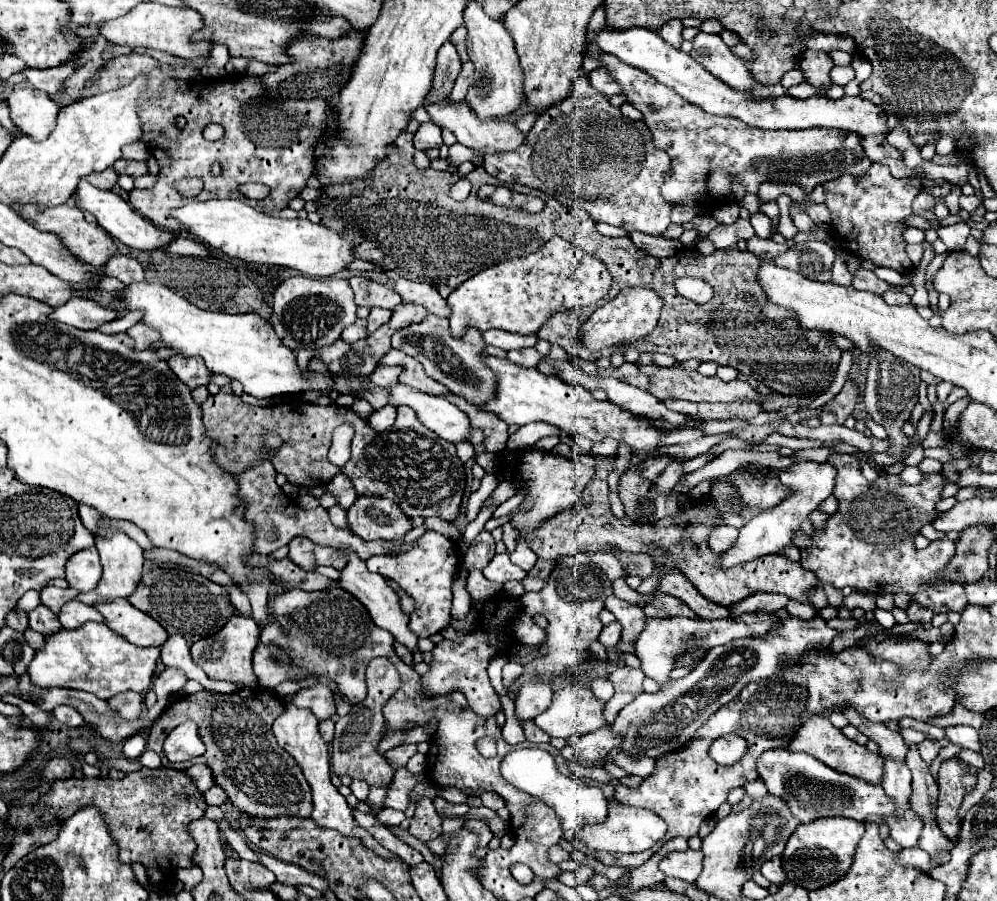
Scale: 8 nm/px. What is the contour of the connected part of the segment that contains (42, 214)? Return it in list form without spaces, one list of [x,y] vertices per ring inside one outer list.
[[[29,203],[29,205],[11,205],[15,209],[17,215],[21,215],[25,221],[29,221],[33,227],[41,229],[41,231],[49,231],[49,233],[55,233],[63,243],[65,247],[75,255],[79,257],[81,261],[93,265],[93,267],[101,267],[105,265],[105,261],[117,253],[117,247],[115,243],[111,241],[111,237],[105,233],[105,229],[97,227],[97,225],[91,225],[85,221],[83,217],[83,211],[77,209],[73,203],[65,203],[65,205],[57,205],[57,207],[45,207],[45,209],[39,209],[37,205]]]

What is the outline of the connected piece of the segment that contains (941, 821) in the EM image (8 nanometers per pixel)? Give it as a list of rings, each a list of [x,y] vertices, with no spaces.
[[[959,757],[945,759],[937,773],[939,801],[937,801],[937,825],[947,837],[955,837],[961,829],[959,825],[959,805],[965,791],[971,791],[977,783],[977,775],[969,775],[969,763]]]

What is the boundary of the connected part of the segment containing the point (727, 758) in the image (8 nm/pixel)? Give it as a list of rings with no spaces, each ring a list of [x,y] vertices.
[[[727,733],[713,741],[711,759],[719,765],[733,765],[747,753],[747,741],[735,733]]]

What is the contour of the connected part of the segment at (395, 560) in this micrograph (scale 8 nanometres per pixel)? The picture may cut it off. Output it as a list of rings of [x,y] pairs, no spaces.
[[[425,531],[425,535],[417,539],[417,545],[401,555],[377,557],[377,573],[397,581],[399,587],[417,601],[417,611],[410,615],[408,626],[418,638],[428,638],[433,633],[439,633],[451,623],[453,601],[451,583],[457,575],[457,569],[459,569],[457,545],[435,531]]]

